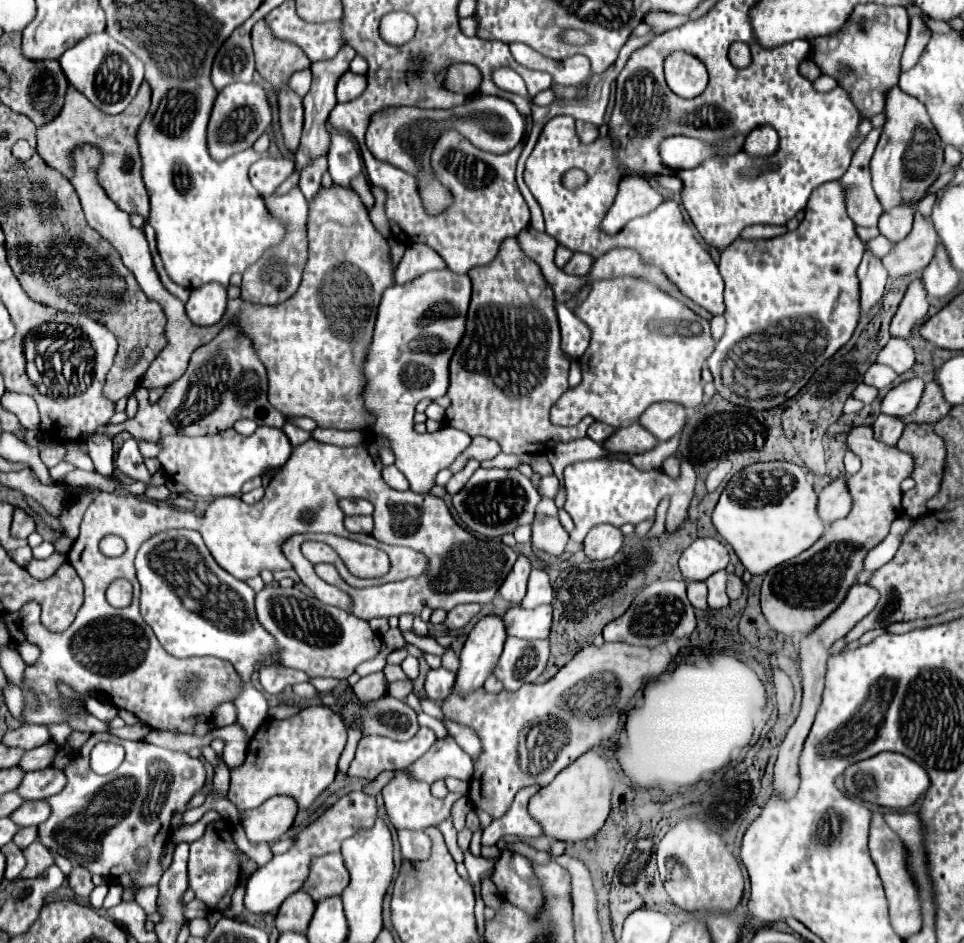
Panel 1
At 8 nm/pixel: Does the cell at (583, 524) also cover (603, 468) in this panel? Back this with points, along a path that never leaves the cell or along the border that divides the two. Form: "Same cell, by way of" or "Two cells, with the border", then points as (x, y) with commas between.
Same cell, by way of (589, 516)

